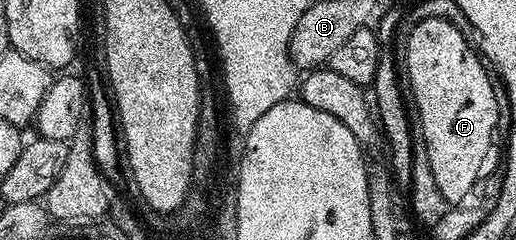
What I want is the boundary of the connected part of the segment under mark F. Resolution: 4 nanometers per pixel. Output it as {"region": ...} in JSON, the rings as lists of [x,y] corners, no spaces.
{"region":[[[439,17],[421,20],[411,30],[405,69],[410,74],[411,89],[419,107],[427,161],[431,161],[435,185],[439,185],[446,204],[461,203],[472,193],[481,166],[493,147],[493,133],[498,130],[490,72],[482,56],[467,45],[455,25]]]}

